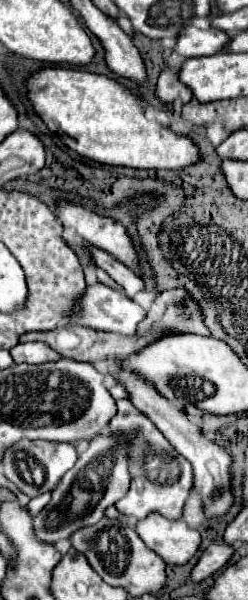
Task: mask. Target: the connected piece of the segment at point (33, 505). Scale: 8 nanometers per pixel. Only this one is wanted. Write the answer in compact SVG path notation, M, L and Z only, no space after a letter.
M45 492L45 494L41 494L41 496L33 498L33 500L29 500L27 510L31 512L31 516L35 516L39 510L43 510L43 506L49 502L49 498L51 498L51 492Z

